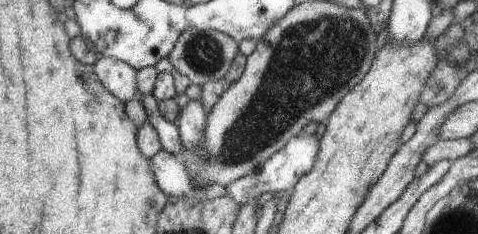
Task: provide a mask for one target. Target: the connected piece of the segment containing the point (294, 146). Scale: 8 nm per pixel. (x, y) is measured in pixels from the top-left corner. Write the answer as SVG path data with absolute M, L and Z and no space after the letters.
M315 132L310 134L310 136L300 136L298 133L288 140L280 150L271 154L270 158L261 164L258 171L252 170L243 177L229 182L225 186L225 195L240 205L241 203L250 202L253 199L257 200L264 192L270 192L272 196L276 192L282 192L282 190L290 192L294 184L298 182L298 179L312 168L318 149L319 140Z

